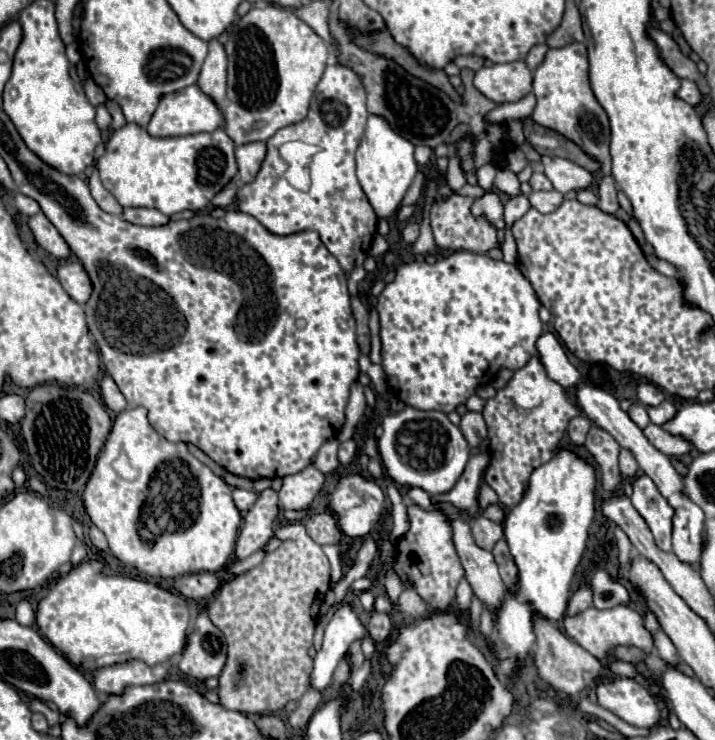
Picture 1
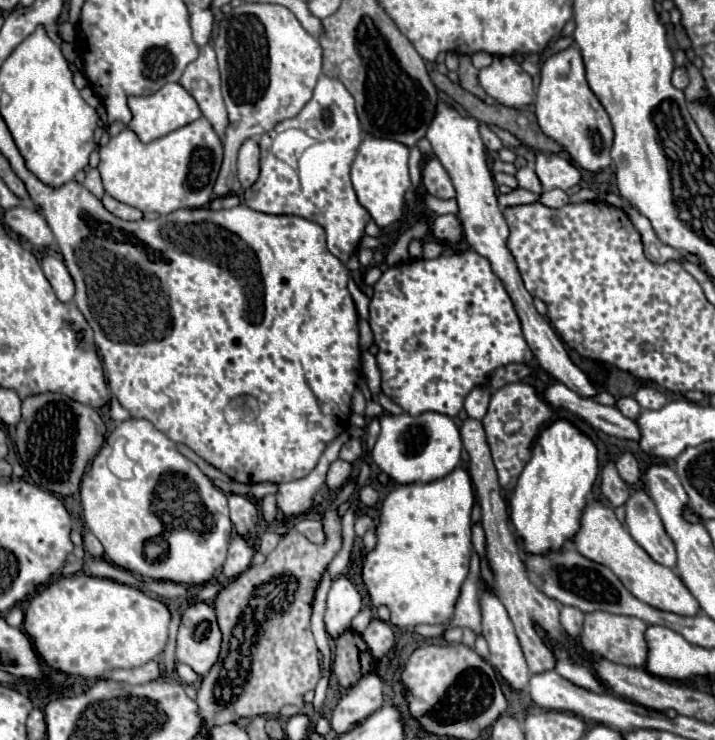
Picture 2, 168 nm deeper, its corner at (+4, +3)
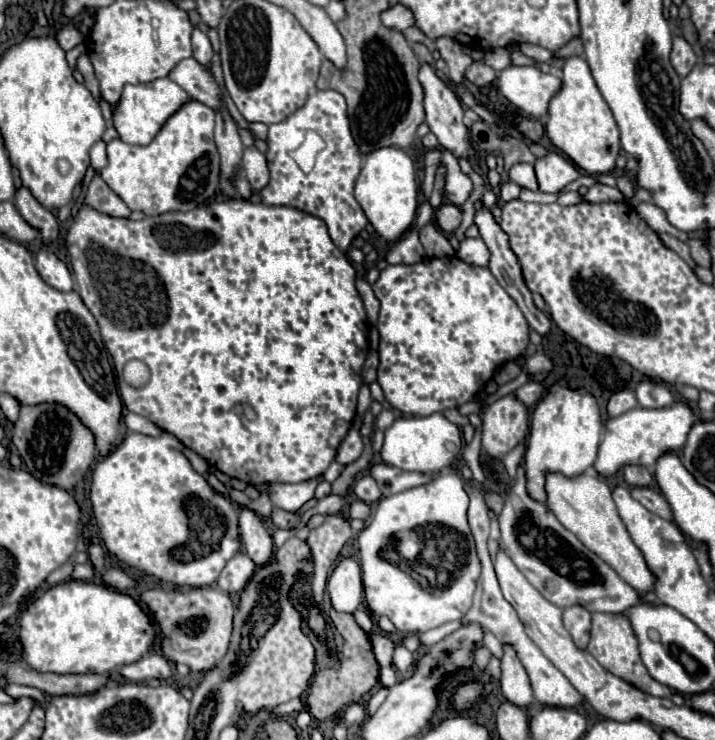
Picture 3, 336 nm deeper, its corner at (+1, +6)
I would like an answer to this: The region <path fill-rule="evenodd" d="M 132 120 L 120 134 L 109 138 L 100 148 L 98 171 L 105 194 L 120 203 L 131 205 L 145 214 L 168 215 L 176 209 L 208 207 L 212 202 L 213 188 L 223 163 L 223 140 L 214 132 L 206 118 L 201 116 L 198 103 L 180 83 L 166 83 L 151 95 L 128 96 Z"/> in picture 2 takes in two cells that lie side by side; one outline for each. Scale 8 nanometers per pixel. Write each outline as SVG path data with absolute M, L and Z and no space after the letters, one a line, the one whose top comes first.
M177 82L166 83L164 87L151 95L128 96L127 100L130 112L132 112L132 120L127 124L127 128L133 131L142 143L149 143L154 139L164 137L167 133L201 117L196 100Z
M201 116L149 143L142 143L133 131L124 128L120 134L109 138L99 154L97 168L105 194L145 214L156 211L154 215L161 216L176 209L209 206L223 163L223 140L214 132L211 123Z

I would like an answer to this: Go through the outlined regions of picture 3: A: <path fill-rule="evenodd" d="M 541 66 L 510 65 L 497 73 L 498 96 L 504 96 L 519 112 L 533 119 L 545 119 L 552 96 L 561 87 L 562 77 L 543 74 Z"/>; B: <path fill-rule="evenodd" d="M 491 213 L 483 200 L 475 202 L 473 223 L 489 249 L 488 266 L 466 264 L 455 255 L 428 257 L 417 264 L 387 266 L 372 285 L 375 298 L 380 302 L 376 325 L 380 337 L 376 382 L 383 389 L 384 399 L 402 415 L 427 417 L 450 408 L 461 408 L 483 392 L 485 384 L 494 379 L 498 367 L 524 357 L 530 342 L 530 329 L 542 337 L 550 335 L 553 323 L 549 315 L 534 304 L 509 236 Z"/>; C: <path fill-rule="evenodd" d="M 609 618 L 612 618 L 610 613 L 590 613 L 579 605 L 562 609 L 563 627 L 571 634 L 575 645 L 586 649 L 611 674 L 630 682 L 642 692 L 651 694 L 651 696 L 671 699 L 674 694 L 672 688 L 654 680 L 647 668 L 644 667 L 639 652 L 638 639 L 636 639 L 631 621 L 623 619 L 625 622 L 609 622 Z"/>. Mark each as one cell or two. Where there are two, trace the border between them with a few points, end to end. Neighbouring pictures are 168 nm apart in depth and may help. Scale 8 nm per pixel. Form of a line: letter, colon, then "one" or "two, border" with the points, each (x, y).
A: one
B: two, border (488, 266), (490, 273), (520, 309), (530, 328)
C: two, border (592, 613), (589, 631), (586, 648)

